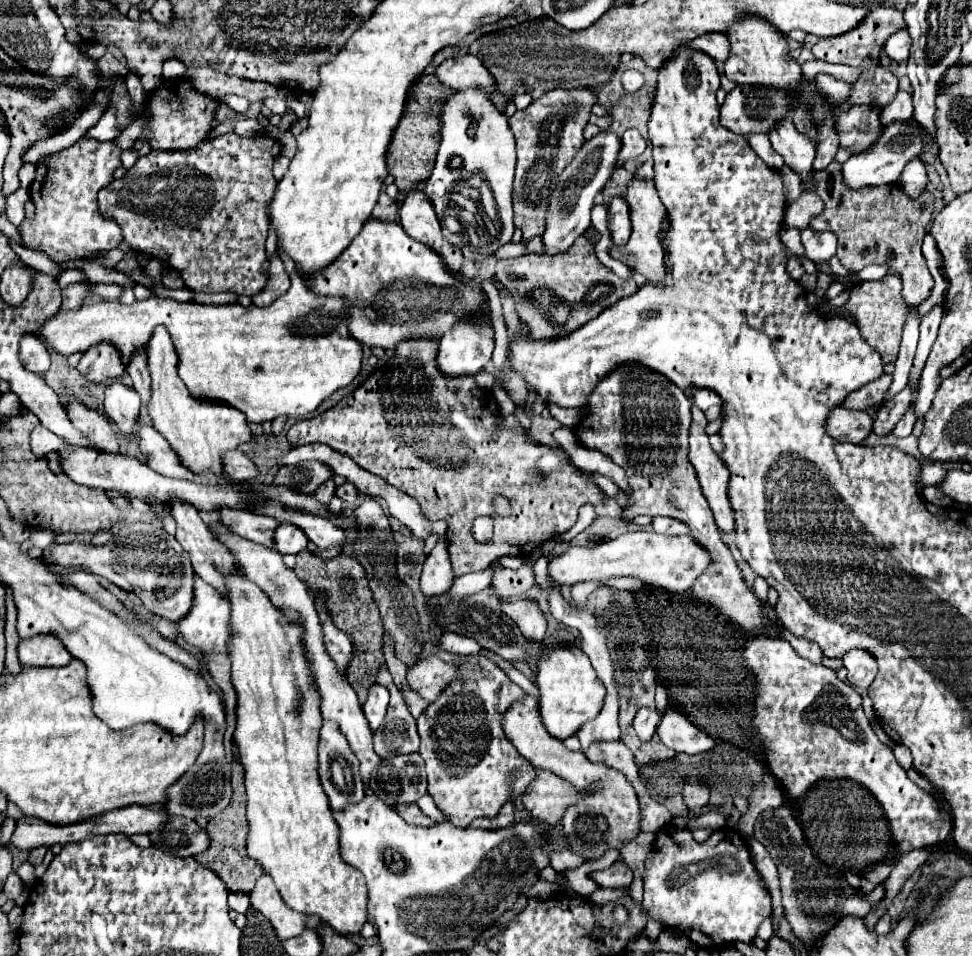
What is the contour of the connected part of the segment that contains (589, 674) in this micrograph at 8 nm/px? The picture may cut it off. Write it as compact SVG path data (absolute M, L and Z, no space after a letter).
M556 647L540 655L536 669L536 685L540 689L540 715L546 731L556 739L566 739L578 731L578 727L594 715L600 713L602 697L606 695L606 689L598 675L594 673L594 667L590 665L590 659L582 649L578 647Z

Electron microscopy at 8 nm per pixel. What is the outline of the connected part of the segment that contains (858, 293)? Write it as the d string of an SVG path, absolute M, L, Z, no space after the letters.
M888 273L880 281L858 283L852 289L850 301L846 303L846 309L856 317L856 323L862 331L862 337L866 339L868 345L872 345L882 355L884 365L896 361L898 349L900 349L900 339L902 339L902 327L906 323L906 303L902 301L900 289L902 289L900 277Z

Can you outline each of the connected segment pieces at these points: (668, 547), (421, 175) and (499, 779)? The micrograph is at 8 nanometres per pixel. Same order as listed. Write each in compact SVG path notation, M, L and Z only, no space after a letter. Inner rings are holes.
M648 531L638 533L624 533L614 541L600 543L594 547L570 547L560 557L554 557L548 565L548 573L560 585L576 585L580 581L590 579L608 579L616 575L636 577L644 583L658 585L666 591L684 593L692 587L694 579L708 567L708 551L700 547L692 535L672 537L672 535L658 535Z
M424 75L416 81L410 101L406 103L406 113L394 131L394 143L388 149L388 169L394 175L394 183L402 193L420 189L420 185L430 177L438 145L440 145L440 113L442 105L456 93L454 89L444 87L436 75ZM412 125L412 127L410 127Z
M474 657L466 663L462 677L450 685L420 717L420 751L428 771L428 795L444 817L456 827L468 827L476 817L496 817L506 801L522 795L522 789L536 777L536 769L514 753L510 741L502 733L502 713L524 691L508 679L508 675L484 657ZM510 769L530 769L526 777L518 777L518 785L506 785Z

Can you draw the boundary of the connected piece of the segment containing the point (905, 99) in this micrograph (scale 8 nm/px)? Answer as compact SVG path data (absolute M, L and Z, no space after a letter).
M898 91L896 97L884 105L882 113L880 113L880 119L882 119L882 125L890 125L892 121L908 121L912 117L912 101L910 101L910 93L906 91Z

